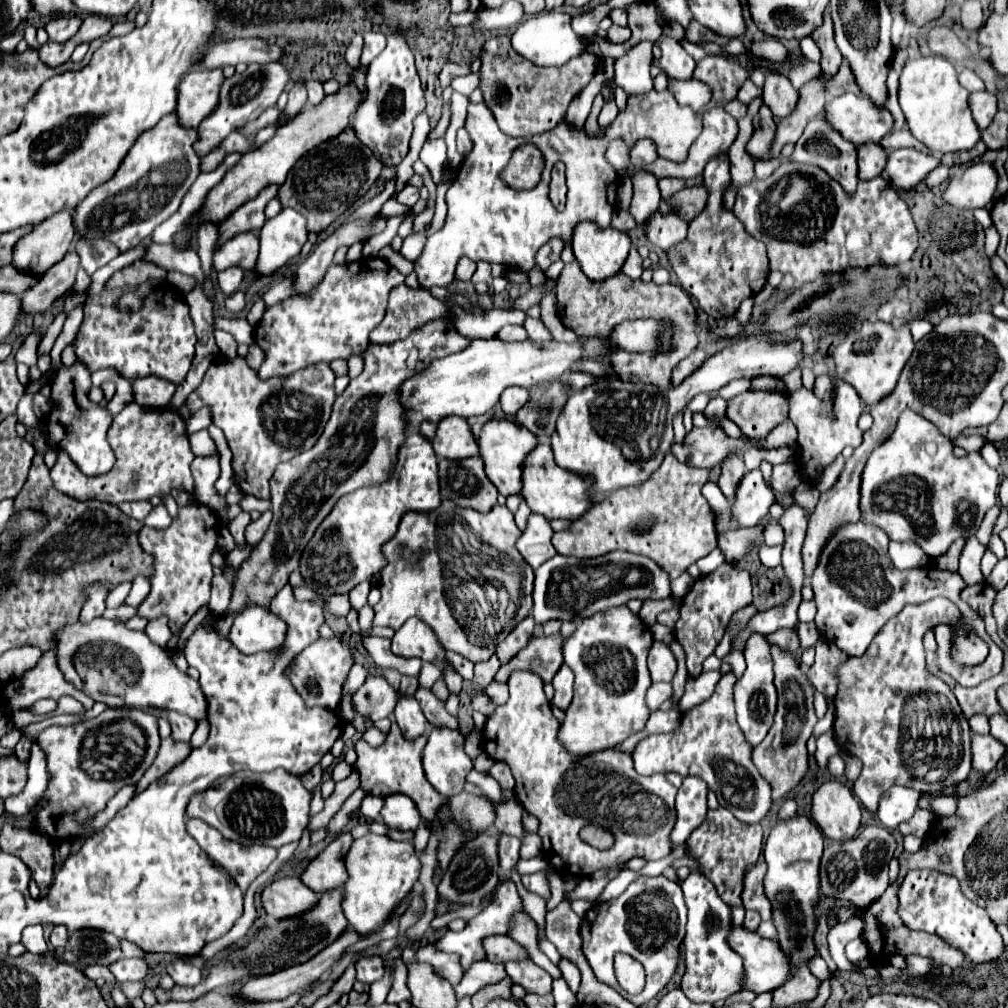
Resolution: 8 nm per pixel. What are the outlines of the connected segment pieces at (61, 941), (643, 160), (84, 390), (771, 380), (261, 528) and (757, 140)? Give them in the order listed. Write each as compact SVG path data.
M55 926L55 928L51 930L49 942L51 942L55 948L65 948L65 946L67 946L67 928L65 928L65 926Z
M637 140L631 150L631 160L635 166L645 166L651 164L657 158L655 144L651 140Z
M75 360L73 366L59 366L55 380L51 382L51 412L46 418L48 429L47 444L53 451L67 452L79 470L87 476L105 474L115 464L115 454L107 442L107 430L113 422L113 416L107 408L89 400L91 388L91 370L83 362Z
M759 376L751 382L751 390L763 390L763 392L779 392L779 394L789 394L785 382L777 376Z
M271 510L263 512L257 520L253 520L253 522L245 528L245 540L247 540L249 544L257 544L257 542L263 538L269 522L271 522Z
M761 106L757 118L753 120L753 126L755 126L755 132L747 144L747 152L763 158L767 156L767 150L771 150L771 142L777 130L777 124L773 122L773 114L767 106Z

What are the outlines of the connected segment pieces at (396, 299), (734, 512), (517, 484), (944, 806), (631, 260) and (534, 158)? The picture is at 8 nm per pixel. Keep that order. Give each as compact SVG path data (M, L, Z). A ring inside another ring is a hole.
M399 284L389 294L387 314L383 322L371 332L373 344L391 344L395 338L403 340L403 334L409 334L413 328L427 324L429 320L441 318L447 314L447 306L433 298L423 288L409 288Z
M747 472L731 500L731 516L737 520L739 528L755 526L763 516L769 514L769 506L773 504L773 492L761 482L761 472Z
M493 418L489 420L479 436L479 452L485 462L485 472L489 480L497 486L499 494L511 496L521 494L521 466L527 458L527 454L537 446L537 436L533 436L525 426L519 426L517 422L505 420L505 418Z
M939 796L931 802L931 810L937 814L937 816L949 816L955 812L955 806L957 806L957 800L955 796Z
M635 246L631 248L629 258L627 258L627 262L623 264L621 272L623 272L623 274L627 274L627 276L629 276L629 278L633 278L633 280L637 280L637 278L641 276L641 272L643 272L643 258L639 256L639 252L637 252L637 248L635 248Z
M521 144L509 162L509 166L503 170L501 178L517 190L533 188L535 182L539 182L541 170L543 170L543 156L539 156L539 148L535 144Z

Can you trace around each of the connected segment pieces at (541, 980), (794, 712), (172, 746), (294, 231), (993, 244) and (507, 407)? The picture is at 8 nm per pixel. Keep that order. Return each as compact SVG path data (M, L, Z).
M521 960L521 962L507 962L505 964L507 976L515 982L521 984L527 992L533 994L549 994L551 992L551 982L553 978L539 968L537 964L533 964L533 960Z
M771 646L773 662L775 662L775 686L779 692L779 704L773 728L765 736L765 740L755 746L753 762L773 786L773 800L783 798L791 792L799 780L807 774L807 748L805 742L813 734L813 726L817 724L817 716L813 710L813 694L815 688L803 674L795 654L787 654L787 650L779 650L779 646Z
M165 738L161 742L159 754L155 758L155 762L151 764L151 768L145 772L145 776L135 784L135 792L139 794L141 790L145 790L151 782L159 780L163 774L167 774L173 766L177 766L179 762L183 762L183 758L187 758L187 754L191 752L191 744L187 742L177 742L173 738Z
M283 208L275 218L265 222L259 238L261 250L253 272L255 276L269 276L301 252L307 242L305 218L291 208Z
M991 226L991 228L987 228L985 230L987 232L987 240L985 240L985 252L987 252L987 256L991 258L993 254L995 254L995 250L997 250L997 244L999 244L999 234L997 234L997 230Z
M511 386L501 394L501 408L505 414L513 416L527 402L527 398L529 398L529 392L525 388Z

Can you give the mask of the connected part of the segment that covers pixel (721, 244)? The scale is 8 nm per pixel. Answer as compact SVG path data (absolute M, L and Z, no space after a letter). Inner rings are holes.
M721 154L713 158L703 172L703 186L707 186L709 192L707 206L689 222L687 238L679 242L679 246L671 246L667 254L683 290L687 290L711 318L735 314L743 298L755 296L763 290L769 274L769 260L763 242L751 238L739 218L723 208L723 194L729 182L729 160Z

